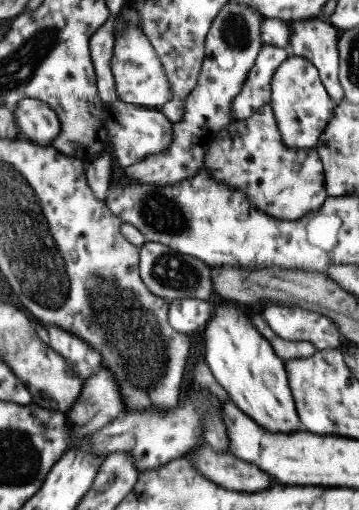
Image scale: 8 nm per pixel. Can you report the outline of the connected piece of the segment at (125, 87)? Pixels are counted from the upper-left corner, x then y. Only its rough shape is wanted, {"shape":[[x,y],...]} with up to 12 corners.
{"shape":[[116,22],[109,59],[115,94],[160,112],[171,97],[153,47]]}

